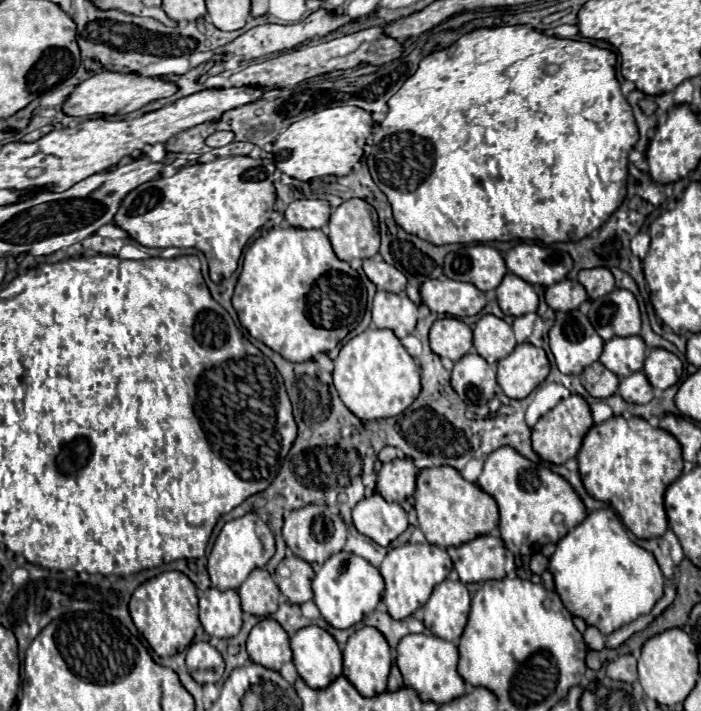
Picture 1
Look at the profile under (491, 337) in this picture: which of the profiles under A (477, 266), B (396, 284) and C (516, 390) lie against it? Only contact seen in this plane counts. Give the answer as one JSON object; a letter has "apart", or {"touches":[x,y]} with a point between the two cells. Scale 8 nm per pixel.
{"A":"apart","B":"apart","C":{"touches":[507,355]}}

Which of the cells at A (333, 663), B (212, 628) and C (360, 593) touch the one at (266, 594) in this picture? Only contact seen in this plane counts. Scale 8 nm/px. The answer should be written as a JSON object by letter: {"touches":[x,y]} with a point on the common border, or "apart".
{"A":"apart","B":{"touches":[240,601]},"C":"apart"}

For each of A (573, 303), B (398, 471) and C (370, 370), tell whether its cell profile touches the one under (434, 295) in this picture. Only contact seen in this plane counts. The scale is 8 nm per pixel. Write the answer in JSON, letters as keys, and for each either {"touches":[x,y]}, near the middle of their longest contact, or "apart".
{"A":"apart","B":"apart","C":"apart"}

